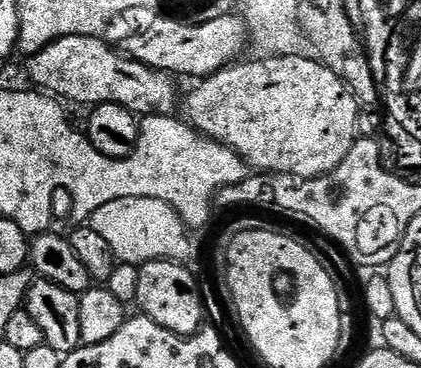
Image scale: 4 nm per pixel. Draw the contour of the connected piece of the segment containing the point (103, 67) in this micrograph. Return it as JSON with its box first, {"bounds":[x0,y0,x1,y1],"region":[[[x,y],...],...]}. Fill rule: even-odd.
{"bounds":[26,35,181,117],"region":[[[69,35],[49,43],[41,51],[30,54],[26,61],[27,73],[35,84],[32,86],[38,87],[42,92],[56,99],[62,99],[64,102],[72,101],[75,105],[87,105],[86,107],[120,105],[130,113],[148,117],[170,117],[176,112],[175,108],[178,105],[180,108],[181,93],[179,97],[174,83],[171,82],[174,80],[170,74],[162,73],[159,69],[150,69],[145,63],[134,61],[120,50],[119,54],[117,50],[110,49],[103,40],[102,36]]]}

